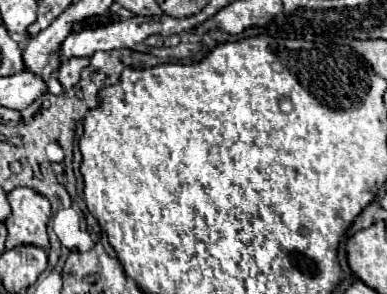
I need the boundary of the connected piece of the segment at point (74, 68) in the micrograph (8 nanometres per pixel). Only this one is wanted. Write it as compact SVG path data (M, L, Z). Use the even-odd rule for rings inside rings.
M70 57L70 59L64 59L56 71L56 77L60 81L60 85L64 89L70 89L74 87L78 81L80 81L80 69L86 67L90 61L88 59L78 59L78 57Z

